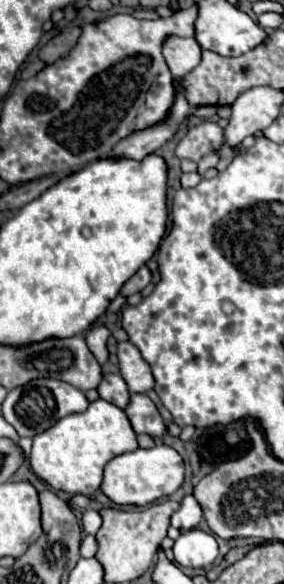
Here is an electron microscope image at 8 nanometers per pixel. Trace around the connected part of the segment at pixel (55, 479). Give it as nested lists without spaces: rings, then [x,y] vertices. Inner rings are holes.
[[[97,399],[87,411],[71,413],[59,419],[49,431],[35,435],[29,461],[33,471],[55,491],[93,495],[101,485],[103,467],[113,457],[135,451],[137,447],[137,433],[133,431],[127,413],[109,401]]]

